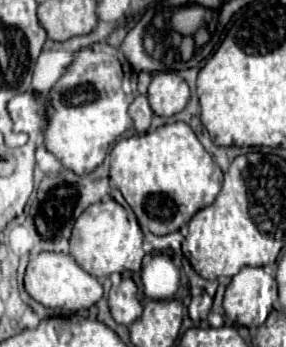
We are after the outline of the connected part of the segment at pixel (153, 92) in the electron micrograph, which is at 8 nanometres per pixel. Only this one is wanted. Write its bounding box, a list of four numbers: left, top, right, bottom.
[148,71,190,117]

